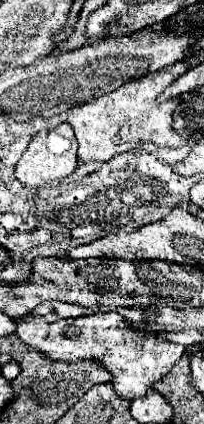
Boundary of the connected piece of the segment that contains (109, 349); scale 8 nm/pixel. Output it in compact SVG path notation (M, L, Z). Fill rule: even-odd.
M117 312L105 314L89 314L59 322L47 322L41 316L27 316L17 320L17 336L27 346L43 352L51 360L61 362L77 362L77 360L95 360L101 362L103 368L113 376L111 384L119 398L135 400L147 394L147 390L159 382L183 356L185 346L161 340L155 334L139 334L131 326L129 320L119 316Z

